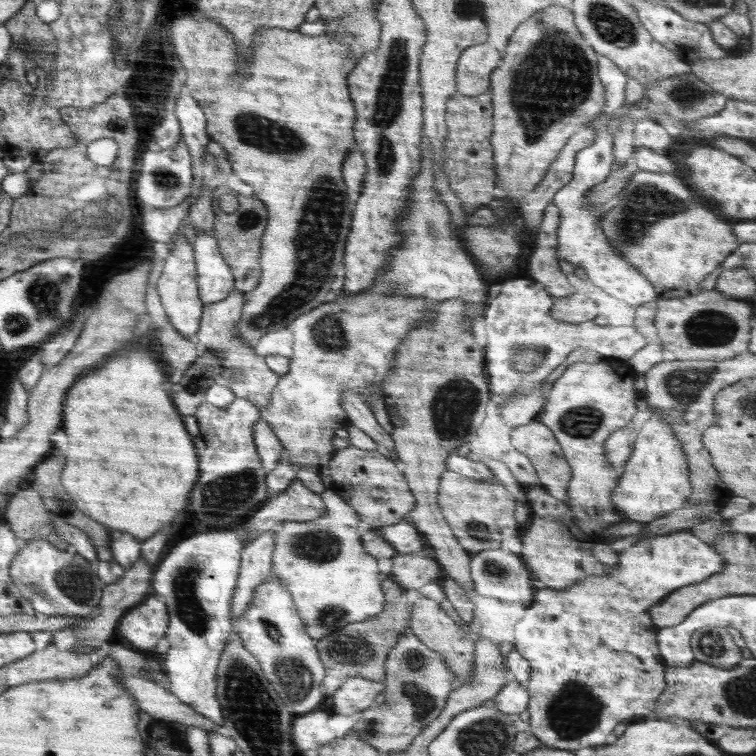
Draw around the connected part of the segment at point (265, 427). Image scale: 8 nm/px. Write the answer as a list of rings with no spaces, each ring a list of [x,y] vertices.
[[[260,419],[252,426],[255,446],[265,473],[276,468],[280,456],[285,454],[283,443],[274,435],[274,429],[267,420]]]

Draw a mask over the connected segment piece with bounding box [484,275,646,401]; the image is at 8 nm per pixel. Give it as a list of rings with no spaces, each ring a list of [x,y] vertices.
[[[525,275],[502,282],[500,293],[488,303],[484,312],[487,342],[484,350],[487,386],[492,397],[500,401],[508,401],[511,396],[515,396],[517,387],[523,389],[524,395],[540,389],[541,383],[544,383],[548,376],[556,370],[556,367],[566,360],[572,350],[578,350],[578,348],[599,352],[602,358],[627,361],[638,350],[646,346],[644,338],[630,326],[599,326],[593,320],[578,324],[556,320],[548,313],[550,308],[554,306],[554,300],[555,298],[544,289],[542,281],[530,279]]]

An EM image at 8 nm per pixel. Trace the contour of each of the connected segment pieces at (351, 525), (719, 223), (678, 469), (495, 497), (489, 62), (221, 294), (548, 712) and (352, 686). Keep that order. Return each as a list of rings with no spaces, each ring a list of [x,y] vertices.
[[[325,489],[320,498],[325,503],[325,516],[309,522],[285,521],[274,528],[274,551],[272,570],[280,584],[290,592],[293,603],[303,620],[304,630],[315,640],[331,635],[347,624],[366,620],[384,609],[386,596],[382,592],[383,575],[380,574],[376,557],[370,556],[360,544],[363,525],[358,514],[336,494],[334,489]]]
[[[635,172],[622,192],[606,204],[608,208],[602,216],[602,231],[608,243],[612,247],[616,245],[616,251],[622,251],[624,259],[650,281],[658,296],[663,299],[681,299],[702,292],[702,280],[741,243],[732,233],[733,221],[730,218],[720,218],[707,210],[679,177],[667,173]]]
[[[652,412],[648,422],[639,428],[633,452],[624,464],[618,484],[612,489],[612,505],[622,522],[648,523],[685,507],[692,494],[686,455],[671,434],[668,422]]]
[[[446,471],[441,476],[438,494],[438,505],[445,522],[450,525],[460,546],[471,554],[484,550],[500,549],[504,539],[519,536],[520,528],[516,528],[517,523],[514,520],[515,498],[512,498],[512,493],[497,480],[484,480],[482,482],[482,480],[466,478],[457,472]]]
[[[492,42],[466,48],[456,67],[456,90],[464,96],[478,96],[490,89],[491,74],[501,63],[502,53]]]
[[[214,232],[196,234],[193,257],[199,297],[203,304],[215,303],[226,298],[234,289],[234,274],[218,248]]]
[[[687,530],[670,533],[668,535],[660,535],[654,537],[646,537],[637,541],[632,547],[617,553],[618,564],[608,569],[606,575],[598,575],[594,577],[588,577],[588,579],[580,579],[576,582],[576,585],[572,585],[568,588],[553,589],[543,586],[538,586],[534,590],[534,599],[528,606],[524,606],[522,618],[514,626],[514,646],[515,650],[527,659],[530,663],[530,680],[526,682],[526,688],[530,696],[529,703],[527,704],[528,714],[530,719],[528,720],[532,727],[532,734],[541,740],[542,743],[554,747],[554,748],[569,748],[572,750],[580,748],[600,747],[606,745],[608,741],[608,735],[612,733],[612,729],[618,726],[620,722],[631,721],[638,716],[645,718],[651,718],[654,714],[654,707],[656,707],[656,699],[660,697],[660,693],[666,686],[665,680],[665,668],[663,658],[660,657],[660,650],[658,643],[656,643],[657,627],[652,622],[652,617],[648,614],[648,610],[652,606],[656,606],[660,600],[664,600],[671,592],[678,590],[684,586],[688,586],[690,583],[700,582],[700,580],[706,580],[708,576],[716,574],[716,572],[722,572],[722,568],[726,566],[726,561],[722,555],[718,555],[712,547],[707,543],[702,542],[699,538],[696,538],[691,532]]]
[[[364,677],[346,679],[332,695],[334,710],[338,714],[354,714],[375,705],[374,698],[384,692],[385,682],[374,682]]]

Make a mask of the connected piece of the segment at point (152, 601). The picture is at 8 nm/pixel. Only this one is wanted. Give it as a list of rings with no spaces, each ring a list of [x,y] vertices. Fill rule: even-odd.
[[[149,594],[120,618],[117,627],[124,643],[133,650],[153,651],[158,640],[166,636],[168,623],[166,602],[158,595]]]

